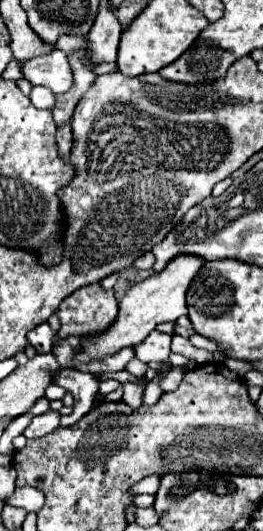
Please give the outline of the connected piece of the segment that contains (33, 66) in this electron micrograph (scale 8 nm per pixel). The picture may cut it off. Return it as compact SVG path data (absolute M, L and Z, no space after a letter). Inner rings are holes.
M53 49L47 55L23 61L21 73L33 85L43 85L53 93L65 93L73 83L67 55L61 49Z

